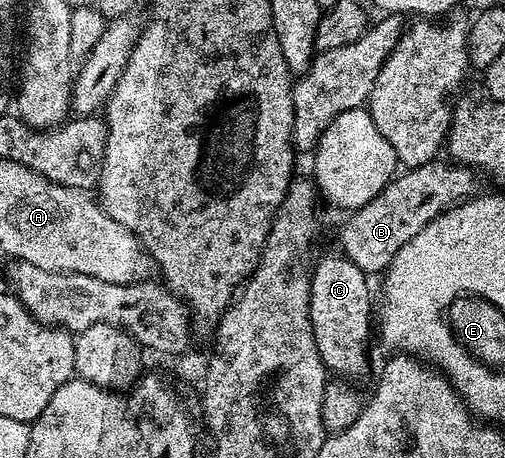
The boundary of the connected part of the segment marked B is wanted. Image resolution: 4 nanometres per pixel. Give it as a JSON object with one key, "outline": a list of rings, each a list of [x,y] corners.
{"outline":[[[442,161],[403,169],[378,195],[355,209],[343,224],[342,235],[338,238],[341,253],[367,276],[381,275],[396,252],[400,252],[400,248],[404,248],[404,244],[408,244],[408,240],[412,240],[412,236],[431,220],[479,193],[478,182],[474,179],[476,174],[471,167]]]}

